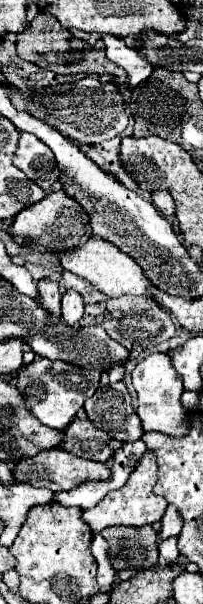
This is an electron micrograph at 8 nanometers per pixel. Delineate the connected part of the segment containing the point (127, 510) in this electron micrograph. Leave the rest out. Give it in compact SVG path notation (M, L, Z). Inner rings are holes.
M146 452L142 456L142 460L138 462L136 470L130 474L124 488L108 492L98 506L94 506L92 510L83 511L82 519L92 528L92 532L98 534L100 530L104 530L108 526L118 526L118 524L122 524L122 526L144 526L162 520L164 510L166 510L168 504L166 504L164 498L152 494L152 488L156 484L156 470L158 468L156 468L154 456L150 452Z

